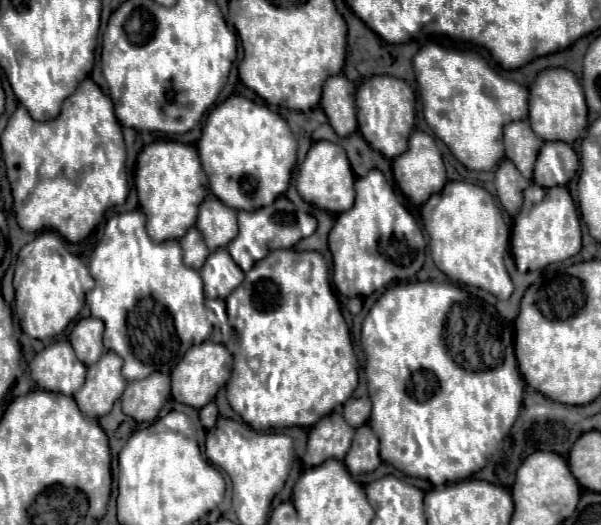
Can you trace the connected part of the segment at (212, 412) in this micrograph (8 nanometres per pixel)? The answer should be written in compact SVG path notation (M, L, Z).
M208 403L206 407L200 409L200 423L206 429L212 429L216 425L216 419L218 419L218 407L216 407L216 403Z

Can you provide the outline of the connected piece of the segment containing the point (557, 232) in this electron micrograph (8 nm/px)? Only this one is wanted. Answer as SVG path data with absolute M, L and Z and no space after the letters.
M530 183L524 191L524 205L514 217L512 229L512 255L518 271L542 269L550 263L560 263L576 255L582 247L582 231L578 209L566 187L540 187Z

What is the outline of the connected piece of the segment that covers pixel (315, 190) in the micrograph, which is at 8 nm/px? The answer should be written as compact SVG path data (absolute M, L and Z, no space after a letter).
M330 141L314 143L300 167L296 189L304 201L330 213L342 213L342 209L350 209L350 205L354 205L354 173L344 149Z

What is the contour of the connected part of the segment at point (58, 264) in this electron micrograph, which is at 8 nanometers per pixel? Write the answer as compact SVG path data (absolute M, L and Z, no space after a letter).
M42 231L38 237L24 245L18 253L13 286L15 289L15 315L22 331L32 339L48 339L62 333L70 321L74 321L84 305L86 287L92 287L94 279L88 267L72 255L58 233Z

